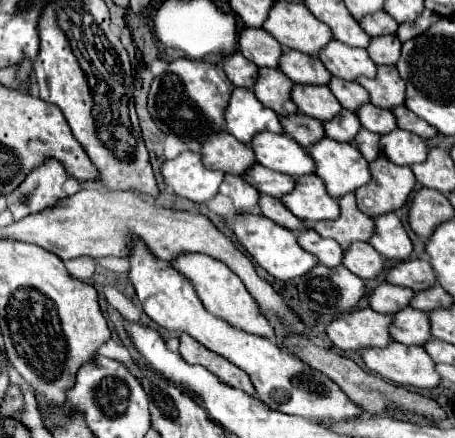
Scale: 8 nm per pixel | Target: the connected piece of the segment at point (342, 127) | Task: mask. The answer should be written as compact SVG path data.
M342 109L338 117L324 123L324 129L326 129L326 137L330 137L334 141L342 141L342 143L352 143L356 133L362 129L362 125L360 125L360 119L356 117L356 113Z

